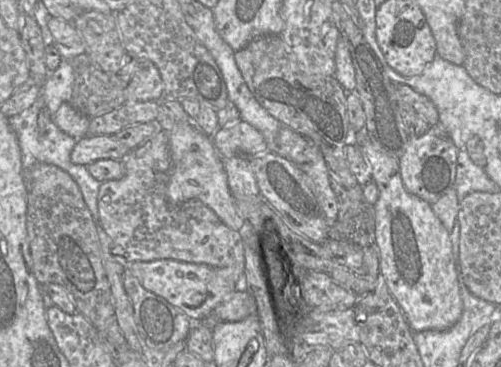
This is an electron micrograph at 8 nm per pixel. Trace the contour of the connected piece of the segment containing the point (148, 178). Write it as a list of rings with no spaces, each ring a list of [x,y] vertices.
[[[160,129],[142,145],[131,149],[120,161],[125,169],[124,176],[118,180],[101,182],[98,193],[98,224],[111,240],[112,254],[123,257],[126,264],[161,259],[204,264],[219,269],[221,276],[236,280],[240,288],[245,266],[245,233],[230,229],[209,207],[198,200],[172,204],[168,199],[168,181],[172,170],[169,134]]]

